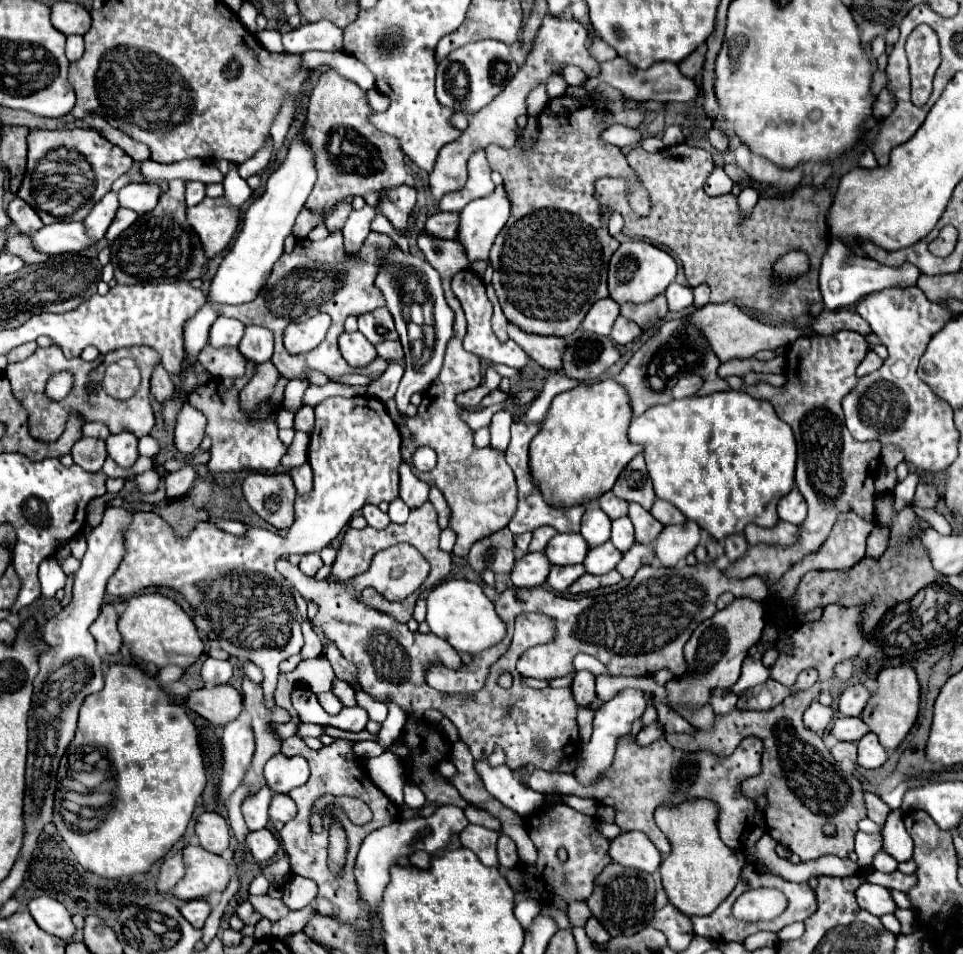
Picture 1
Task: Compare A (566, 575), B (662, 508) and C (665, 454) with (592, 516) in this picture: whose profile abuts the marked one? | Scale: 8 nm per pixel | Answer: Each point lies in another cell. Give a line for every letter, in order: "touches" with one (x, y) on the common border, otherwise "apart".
A: apart
B: apart
C: apart

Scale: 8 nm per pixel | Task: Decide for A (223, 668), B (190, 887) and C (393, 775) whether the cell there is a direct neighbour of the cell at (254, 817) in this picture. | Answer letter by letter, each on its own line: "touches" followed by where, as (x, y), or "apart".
A: apart
B: apart
C: apart

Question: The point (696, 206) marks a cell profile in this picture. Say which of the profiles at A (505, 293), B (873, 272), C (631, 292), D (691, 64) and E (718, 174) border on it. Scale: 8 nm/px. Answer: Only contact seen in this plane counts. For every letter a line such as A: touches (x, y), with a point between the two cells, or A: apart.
A: touches (629, 191)
B: touches (819, 268)
C: touches (639, 238)
D: apart
E: touches (705, 182)

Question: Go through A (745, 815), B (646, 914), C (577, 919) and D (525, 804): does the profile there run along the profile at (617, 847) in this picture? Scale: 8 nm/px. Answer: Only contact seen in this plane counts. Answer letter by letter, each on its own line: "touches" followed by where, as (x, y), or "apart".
A: touches (647, 837)
B: touches (632, 867)
C: apart
D: apart

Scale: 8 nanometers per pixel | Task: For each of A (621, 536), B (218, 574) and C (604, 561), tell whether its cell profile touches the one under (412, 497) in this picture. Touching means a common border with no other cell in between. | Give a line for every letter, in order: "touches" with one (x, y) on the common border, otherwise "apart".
A: apart
B: touches (398, 479)
C: apart

